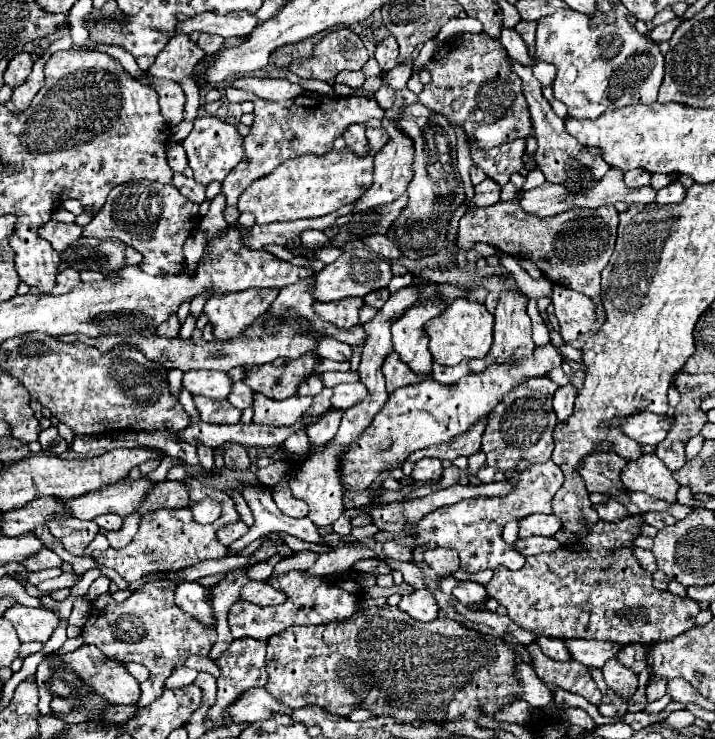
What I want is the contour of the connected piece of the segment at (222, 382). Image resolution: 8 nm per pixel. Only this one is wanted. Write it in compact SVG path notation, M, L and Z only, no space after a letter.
M186 372L182 380L182 388L186 388L192 396L206 396L206 398L226 398L230 392L232 380L226 372Z

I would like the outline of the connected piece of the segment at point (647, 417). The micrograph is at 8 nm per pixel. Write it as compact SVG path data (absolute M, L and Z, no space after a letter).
M638 412L632 416L618 416L610 424L600 424L600 430L620 428L628 438L636 440L638 444L656 446L666 438L666 432L672 424L672 416L652 414L652 412Z

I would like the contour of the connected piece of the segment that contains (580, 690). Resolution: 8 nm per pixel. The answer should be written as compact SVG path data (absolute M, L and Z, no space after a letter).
M532 642L528 646L528 652L530 652L532 660L534 660L536 674L542 678L542 682L550 690L560 686L560 688L564 688L564 690L568 690L572 694L584 696L588 702L592 702L596 706L600 704L600 690L598 690L596 682L592 680L592 676L588 674L586 666L582 666L576 660L572 660L572 662L556 662L552 658L546 658L536 642Z

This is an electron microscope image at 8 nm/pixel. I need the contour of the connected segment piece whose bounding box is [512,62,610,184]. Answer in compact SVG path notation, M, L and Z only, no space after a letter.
M512 62L512 72L518 74L518 78L522 80L522 94L524 94L524 98L526 98L526 102L528 102L530 118L532 118L532 130L534 130L534 136L536 136L536 140L538 140L536 164L538 164L538 168L544 172L546 180L548 180L548 182L562 184L564 178L566 178L564 164L566 164L566 158L570 158L570 156L576 158L584 168L588 168L588 170L592 172L592 178L596 178L596 174L606 174L610 166L608 166L602 158L584 152L584 146L582 146L580 142L576 142L572 136L566 134L566 130L564 130L564 120L554 114L550 102L542 96L542 86L540 86L540 82L534 78L532 68L526 68L526 66L522 66L522 64Z

